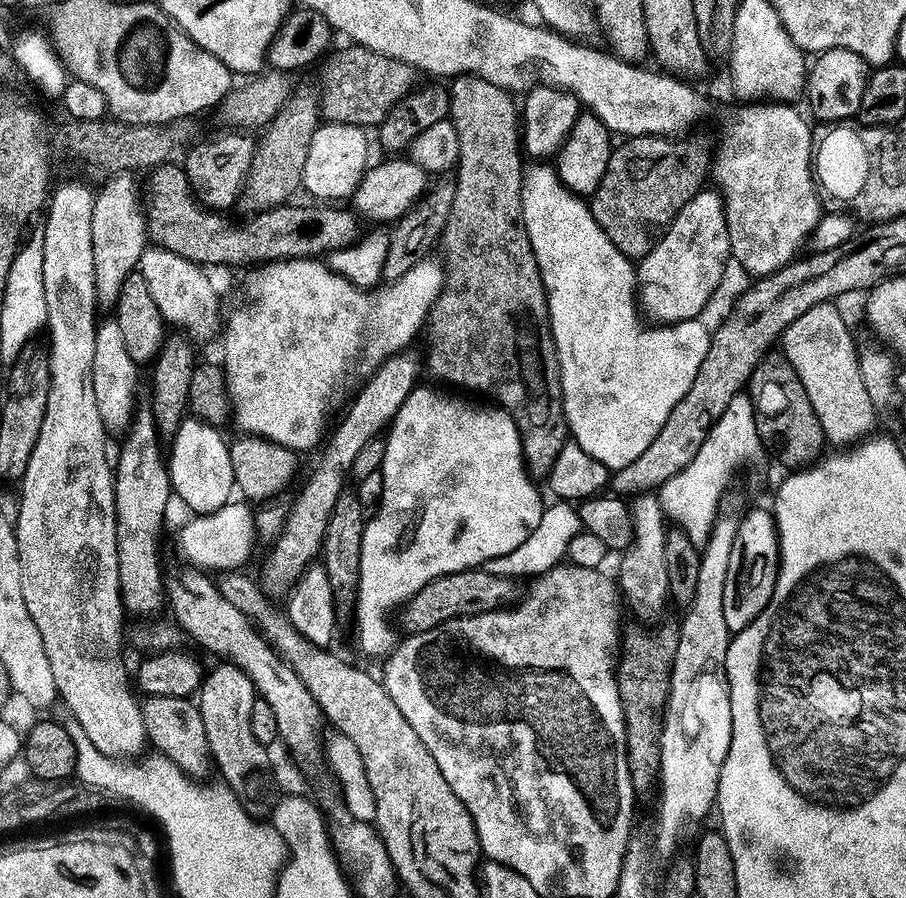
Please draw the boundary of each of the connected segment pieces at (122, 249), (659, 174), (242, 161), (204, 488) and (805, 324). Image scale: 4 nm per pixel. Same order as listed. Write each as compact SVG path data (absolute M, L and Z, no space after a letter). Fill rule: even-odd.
M120 173L103 181L95 195L94 210L92 210L92 246L94 258L95 288L97 299L101 302L113 303L131 273L138 267L141 254L148 246L147 215L142 200L138 198L138 186L133 173Z
M644 134L627 137L613 149L606 174L593 192L589 208L625 257L639 260L650 252L654 243L652 228L667 227L678 210L703 191L712 172L712 154L700 140L679 141L671 137Z
M228 130L205 144L193 143L182 161L184 173L196 194L196 199L209 210L228 210L232 203L241 199L244 183L256 154L257 141L251 140L244 130Z
M185 418L178 426L177 434L170 445L167 457L168 476L172 479L173 493L189 508L192 514L218 511L231 501L236 482L231 466L229 441L224 440L223 431L195 418Z
M836 306L811 308L789 324L782 333L782 355L798 374L800 385L810 398L824 431L825 441L837 440L844 444L840 446L848 446L873 431L874 405L860 373L861 353L856 352L852 332L848 329L843 314L832 307Z

